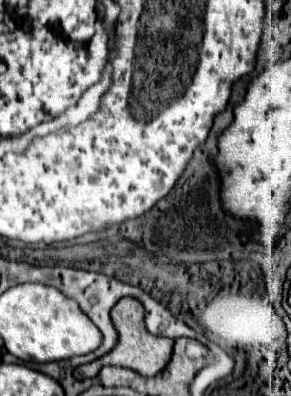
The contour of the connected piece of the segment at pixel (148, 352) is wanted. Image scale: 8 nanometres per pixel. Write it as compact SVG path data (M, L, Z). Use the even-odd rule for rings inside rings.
M121 298L113 310L111 310L111 320L113 320L113 326L119 334L119 340L117 340L117 346L101 356L99 360L93 360L91 364L83 364L79 368L75 368L73 376L77 380L85 380L85 378L95 378L99 374L99 370L103 366L123 366L123 368L129 368L129 370L135 370L139 372L141 376L155 376L157 372L163 370L163 366L169 362L171 358L171 350L173 350L173 340L167 340L167 338L161 338L161 336L153 336L145 330L143 326L143 306L139 300L135 298Z

